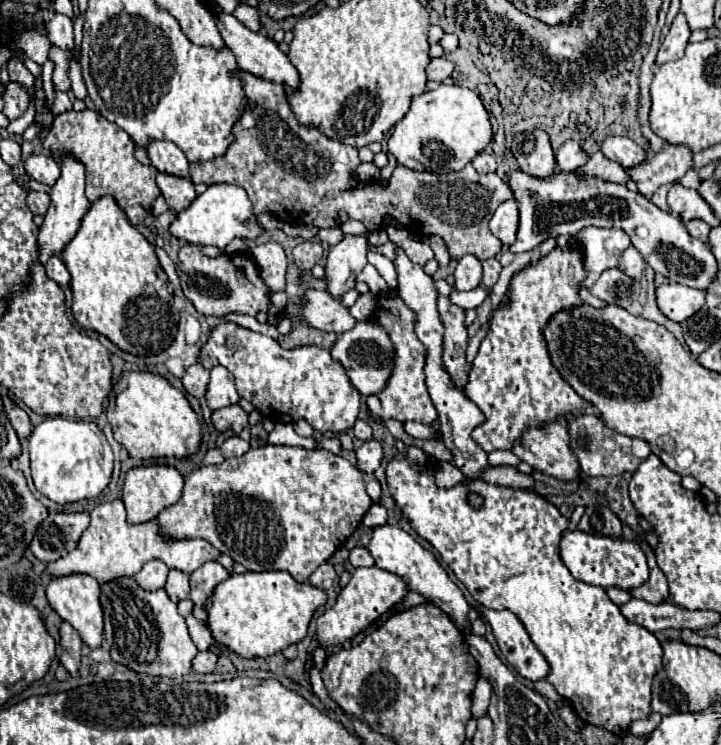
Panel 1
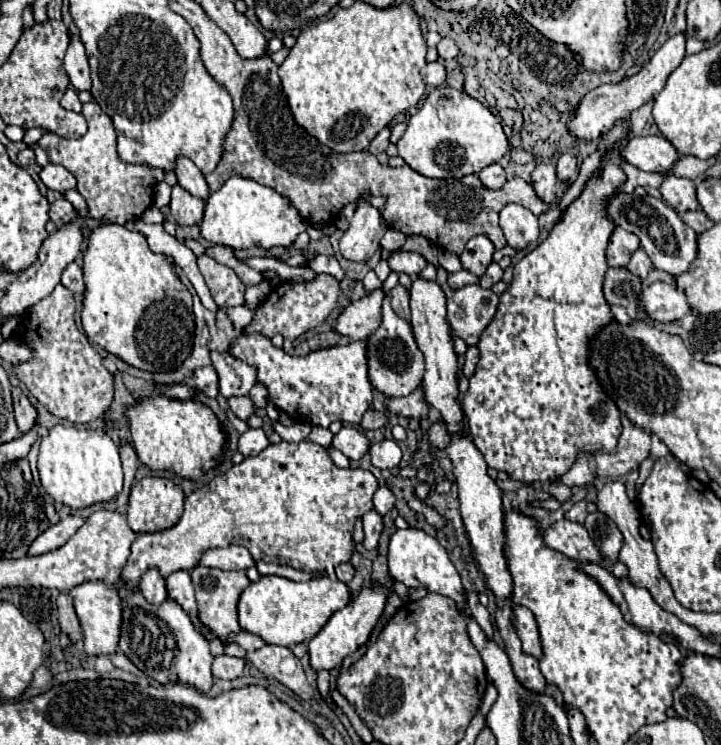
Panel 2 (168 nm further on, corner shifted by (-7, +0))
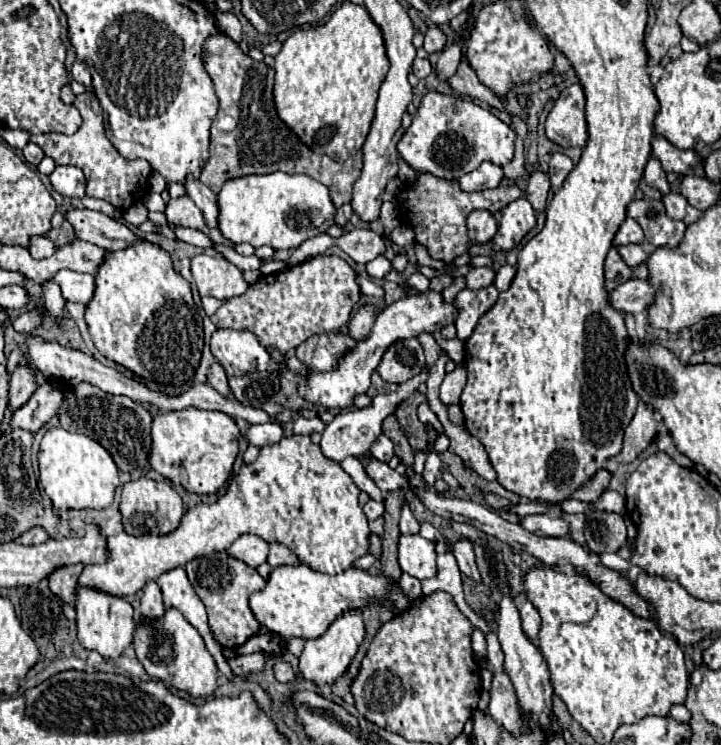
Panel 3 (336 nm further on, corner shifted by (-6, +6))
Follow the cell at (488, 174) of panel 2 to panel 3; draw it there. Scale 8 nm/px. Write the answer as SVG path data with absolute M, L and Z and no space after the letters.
M481 163L475 171L463 175L457 185L461 191L483 191L483 189L495 189L499 187L503 179L503 169L495 163Z

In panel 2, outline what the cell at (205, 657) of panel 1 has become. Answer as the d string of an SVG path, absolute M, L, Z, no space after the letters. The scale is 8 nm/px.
M218 655L214 657L212 663L212 675L216 679L236 679L244 673L244 659L238 657L228 657L228 655Z

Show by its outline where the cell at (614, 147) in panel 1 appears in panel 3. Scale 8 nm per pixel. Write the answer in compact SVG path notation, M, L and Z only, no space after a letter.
M655 135L651 141L655 159L661 161L663 169L667 173L677 173L677 175L701 175L703 173L703 159L699 157L697 151L683 151L677 149L675 145L667 143L667 139Z

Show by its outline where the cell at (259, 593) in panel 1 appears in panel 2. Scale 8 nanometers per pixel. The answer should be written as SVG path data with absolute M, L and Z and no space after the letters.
M264 575L260 581L250 583L238 601L238 623L242 631L258 635L268 645L292 647L306 639L312 639L330 615L342 609L350 601L348 587L338 579L312 579L304 583L290 581L286 577Z

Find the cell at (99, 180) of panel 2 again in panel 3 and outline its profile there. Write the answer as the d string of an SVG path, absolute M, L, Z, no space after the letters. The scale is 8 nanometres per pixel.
M85 91L75 97L73 105L79 109L83 123L77 133L73 135L61 135L61 133L43 133L43 135L33 135L31 141L37 143L47 157L51 157L57 165L75 165L83 169L85 179L87 179L87 195L105 199L113 203L117 209L125 211L133 203L141 201L149 183L149 173L151 167L145 159L125 159L119 155L119 151L111 145L111 141L105 135L103 127L103 109L95 97L93 91Z

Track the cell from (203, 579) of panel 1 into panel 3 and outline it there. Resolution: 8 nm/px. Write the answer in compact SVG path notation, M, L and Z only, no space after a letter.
M209 553L203 557L195 557L185 565L189 583L193 585L197 597L203 601L209 617L209 629L215 641L223 649L237 649L247 639L251 639L261 623L255 619L249 607L249 595L261 591L265 587L265 579L257 573L257 569L245 565L243 561L227 555L227 553Z

